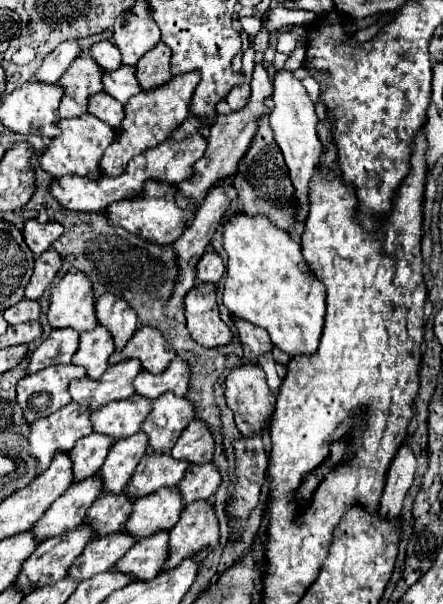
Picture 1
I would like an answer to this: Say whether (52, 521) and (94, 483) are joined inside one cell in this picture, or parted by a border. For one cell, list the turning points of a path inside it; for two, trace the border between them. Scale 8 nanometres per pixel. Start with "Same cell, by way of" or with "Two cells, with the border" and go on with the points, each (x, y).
Same cell, by way of (59, 511)

